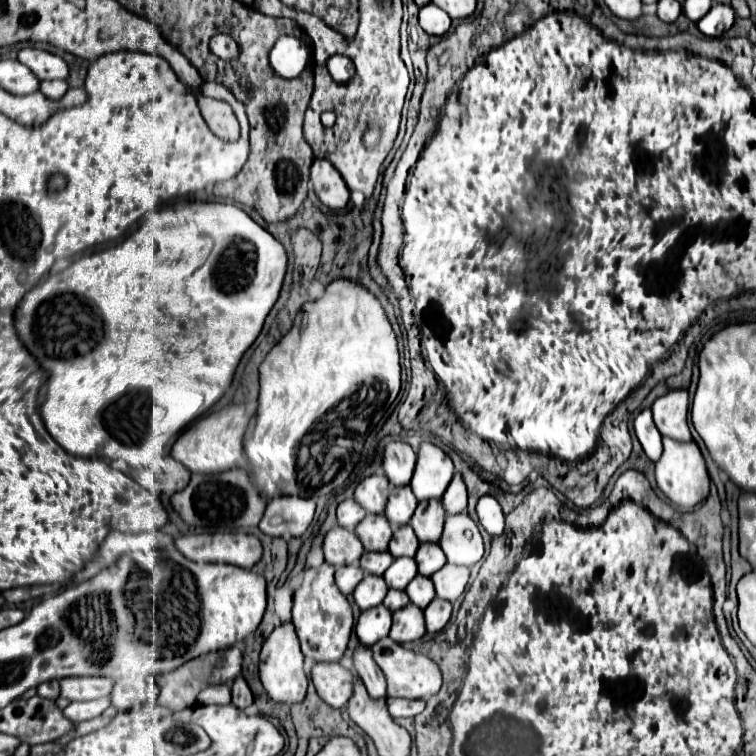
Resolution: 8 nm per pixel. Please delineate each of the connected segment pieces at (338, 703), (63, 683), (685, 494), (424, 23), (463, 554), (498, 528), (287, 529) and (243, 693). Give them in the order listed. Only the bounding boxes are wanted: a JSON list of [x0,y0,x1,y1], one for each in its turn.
[[310,663,354,709],[60,677,112,701],[656,437,710,509],[418,3,450,37],[438,513,484,567],[476,495,504,537],[260,497,316,537],[232,675,252,709]]

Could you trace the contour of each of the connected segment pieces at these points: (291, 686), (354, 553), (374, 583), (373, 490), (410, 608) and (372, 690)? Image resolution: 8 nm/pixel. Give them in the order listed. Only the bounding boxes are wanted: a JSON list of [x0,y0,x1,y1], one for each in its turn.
[[260,623,308,703],[324,527,364,567],[354,575,388,611],[354,475,388,515],[390,605,426,643],[354,649,386,699]]

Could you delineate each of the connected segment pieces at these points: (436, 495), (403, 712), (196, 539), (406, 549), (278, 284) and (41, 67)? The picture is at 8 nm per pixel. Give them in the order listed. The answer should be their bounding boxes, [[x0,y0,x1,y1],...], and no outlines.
[[410,443,454,501],[386,697,426,719],[174,533,262,569],[390,525,420,557],[16,201,288,469],[18,47,68,81]]

